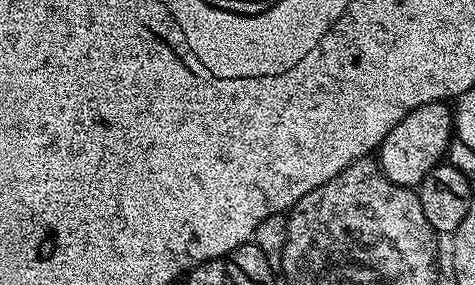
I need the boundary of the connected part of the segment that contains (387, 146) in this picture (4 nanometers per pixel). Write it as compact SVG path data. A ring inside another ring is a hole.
M447 102L425 104L409 112L409 116L405 116L405 120L401 120L389 136L385 136L377 151L377 161L384 176L393 180L393 184L417 188L428 172L444 161L452 141L452 107Z

